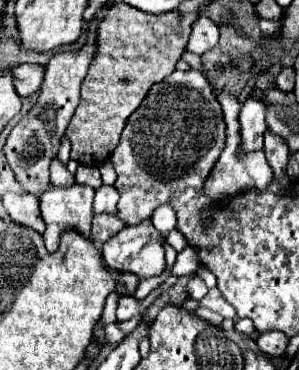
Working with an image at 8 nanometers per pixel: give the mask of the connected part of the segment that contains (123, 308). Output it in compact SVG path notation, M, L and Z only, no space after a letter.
M170 276L144 300L137 298L121 298L117 306L117 320L131 320L135 314L143 314L147 308L163 293L177 282L178 277Z

